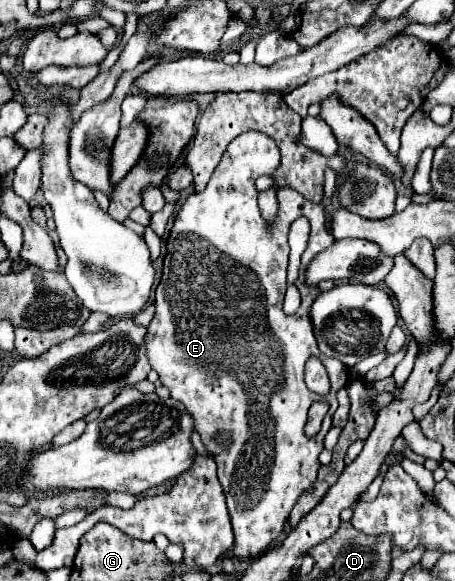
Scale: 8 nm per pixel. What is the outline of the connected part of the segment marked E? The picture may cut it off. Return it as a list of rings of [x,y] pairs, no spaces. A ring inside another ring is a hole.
[[[244,132],[240,134],[238,138],[232,140],[232,144],[226,148],[220,164],[216,166],[206,190],[202,192],[196,192],[192,196],[188,196],[188,200],[184,202],[184,206],[180,208],[176,220],[174,220],[174,226],[170,230],[170,236],[168,236],[168,242],[166,242],[166,258],[164,258],[164,270],[162,270],[162,280],[156,288],[156,314],[154,314],[154,320],[150,322],[148,326],[148,334],[146,334],[146,346],[148,346],[148,358],[150,358],[150,364],[152,368],[160,374],[160,380],[162,384],[170,390],[170,396],[184,402],[186,410],[190,410],[190,414],[194,414],[194,426],[196,426],[196,432],[202,436],[202,442],[204,446],[208,448],[208,452],[214,454],[214,460],[218,464],[218,478],[220,478],[220,484],[224,488],[224,494],[226,494],[226,502],[228,502],[228,510],[230,510],[230,518],[232,518],[232,528],[234,528],[234,548],[232,548],[232,556],[234,560],[238,562],[246,562],[254,556],[260,556],[268,550],[268,546],[284,532],[284,524],[290,516],[290,510],[294,508],[296,500],[300,498],[302,492],[306,492],[314,480],[316,480],[316,474],[318,474],[318,468],[320,468],[320,460],[318,460],[318,454],[322,452],[324,448],[324,436],[326,432],[330,430],[332,426],[332,414],[336,412],[338,408],[338,400],[336,400],[336,392],[340,388],[344,388],[348,384],[348,368],[342,366],[342,362],[334,360],[334,358],[326,358],[322,356],[322,352],[318,350],[318,344],[316,344],[316,336],[314,336],[314,324],[310,320],[310,308],[314,304],[314,300],[320,296],[320,288],[316,284],[306,284],[306,268],[310,266],[310,262],[314,260],[314,256],[322,250],[326,250],[328,246],[334,244],[334,236],[330,234],[328,230],[328,224],[326,224],[326,212],[324,212],[324,206],[322,204],[314,204],[310,200],[306,200],[302,194],[294,192],[292,188],[280,188],[278,190],[278,214],[272,222],[266,222],[260,214],[260,208],[258,208],[258,190],[254,188],[254,180],[258,178],[258,174],[272,174],[272,170],[278,166],[280,162],[280,154],[278,154],[278,146],[274,144],[274,140],[270,140],[266,134],[262,132]],[[298,216],[306,216],[310,220],[310,226],[312,226],[312,232],[310,232],[310,240],[308,240],[308,248],[304,250],[302,254],[302,266],[300,266],[300,278],[296,282],[298,290],[300,290],[300,296],[302,296],[302,304],[298,308],[296,314],[288,316],[282,312],[282,302],[284,302],[284,294],[286,294],[286,266],[288,266],[288,254],[290,254],[290,246],[288,246],[288,230],[290,230],[290,224],[298,218]],[[310,356],[318,356],[322,360],[322,364],[326,366],[328,370],[328,376],[330,376],[330,382],[332,382],[332,390],[330,394],[314,394],[306,388],[304,384],[304,364]],[[318,400],[324,400],[330,404],[330,410],[322,422],[322,430],[314,436],[314,438],[306,438],[304,436],[304,424],[306,424],[306,412],[310,408],[312,402],[318,402]],[[220,432],[226,432],[230,436],[230,446],[228,448],[222,448],[214,436],[220,434]]]

